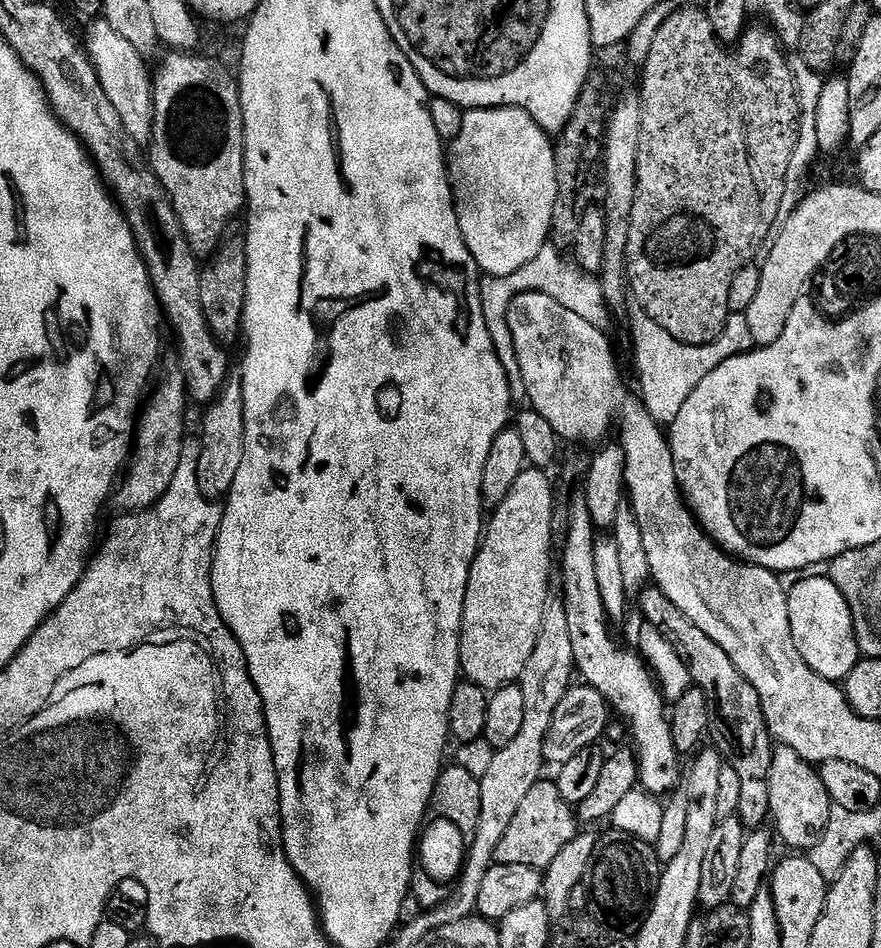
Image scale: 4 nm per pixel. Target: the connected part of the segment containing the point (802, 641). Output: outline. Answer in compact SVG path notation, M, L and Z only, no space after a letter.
M827 575L801 578L788 592L790 610L790 630L798 654L822 678L833 682L843 682L862 659L862 653L856 641L856 627L852 617L852 607L842 596L842 590L834 586Z

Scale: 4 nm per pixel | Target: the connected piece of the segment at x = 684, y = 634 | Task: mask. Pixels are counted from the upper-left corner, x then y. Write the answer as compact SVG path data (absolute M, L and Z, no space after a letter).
M649 586L638 597L643 619L652 627L656 627L668 639L670 646L677 652L692 675L692 683L701 688L712 707L711 731L716 732L715 747L727 764L734 766L742 785L735 816L744 823L745 829L765 827L769 823L770 810L770 766L774 741L766 726L766 714L762 710L762 698L758 698L758 690L750 686L750 682L740 673L738 666L730 662L730 654L709 638L705 632L698 630L666 594L655 586Z

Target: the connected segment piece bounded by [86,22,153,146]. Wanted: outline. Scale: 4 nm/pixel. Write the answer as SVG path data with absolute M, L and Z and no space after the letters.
M96 22L88 32L88 44L86 40L86 51L88 57L92 59L92 65L98 78L102 90L106 92L106 98L110 98L110 106L114 106L114 110L118 110L118 118L122 118L122 126L126 126L126 134L130 134L130 138L134 143L141 146L147 145L152 138L152 81L150 68L146 65L145 57L138 54L138 50L134 50L134 46L130 46L130 42L126 42L126 38L121 38L119 34L114 34L114 30L110 30L110 26L103 22Z

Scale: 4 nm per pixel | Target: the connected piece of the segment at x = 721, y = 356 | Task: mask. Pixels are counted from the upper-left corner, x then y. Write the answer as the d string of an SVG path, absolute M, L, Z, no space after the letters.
M629 303L626 308L627 312L628 328L632 331L632 352L636 355L636 376L640 379L638 396L644 408L654 418L654 422L661 426L672 425L674 418L678 418L678 413L682 410L686 398L690 398L690 394L694 394L694 390L698 390L698 382L702 382L702 378L706 378L706 374L710 374L710 370L722 366L722 362L726 362L731 356L741 356L744 352L751 352L754 347L750 334L750 322L747 315L744 314L729 315L728 325L724 327L722 334L714 342L694 346L678 342L670 334L666 334L666 330L662 330L662 326L658 326L658 322L654 322L654 318L650 318L650 314L646 314L646 310L641 304Z

